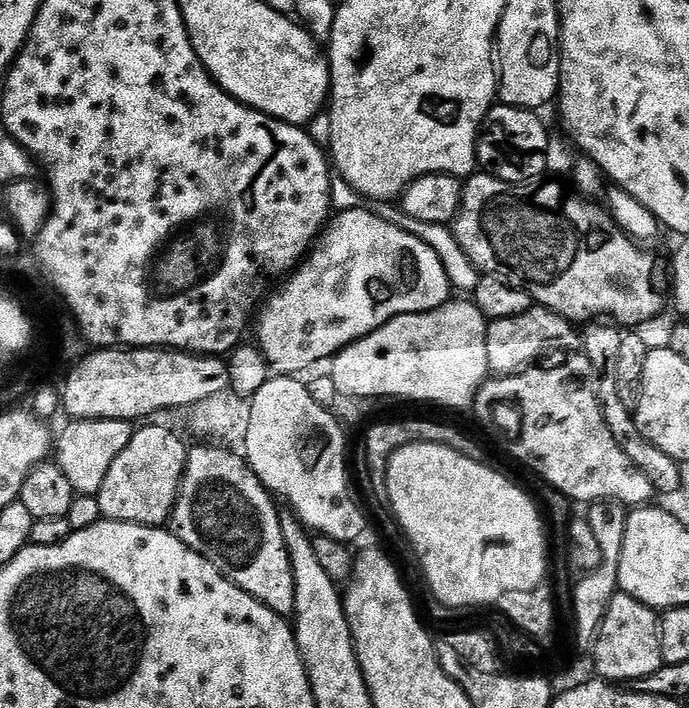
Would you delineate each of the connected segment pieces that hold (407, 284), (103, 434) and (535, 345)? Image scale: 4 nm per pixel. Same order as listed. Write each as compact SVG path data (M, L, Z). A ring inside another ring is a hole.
M363 206L337 211L299 267L280 286L263 301L258 312L260 325L256 328L260 351L280 374L300 374L296 372L306 371L319 360L331 361L337 352L396 316L429 312L441 308L450 299L447 272L435 250L422 238L384 221L375 211L367 212Z
M78 420L65 426L58 432L54 444L54 460L59 464L62 474L74 486L77 496L97 496L102 490L102 482L106 482L106 474L110 474L110 466L114 466L114 458L126 450L134 428L127 420Z
M533 306L514 318L493 320L489 323L486 334L488 367L497 377L515 376L516 373L523 372L525 368L533 367L539 361L536 359L546 355L551 348L579 349L582 336L579 331L575 332L572 328L575 328L573 321L539 306Z

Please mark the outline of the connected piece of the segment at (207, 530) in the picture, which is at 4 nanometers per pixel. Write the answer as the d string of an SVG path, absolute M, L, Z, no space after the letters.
M212 446L216 448L192 448L188 453L188 465L184 467L184 481L180 483L180 493L176 499L176 509L172 511L170 521L171 531L176 533L176 536L186 546L190 546L198 554L202 554L208 559L218 571L221 572L226 579L232 581L242 589L246 594L250 594L255 600L260 600L269 608L274 610L278 615L285 618L291 617L296 610L296 591L294 590L294 574L290 566L290 558L286 550L286 542L282 538L282 526L278 522L278 504L270 495L267 488L260 480L260 477L252 471L252 467L248 465L247 459L243 455L228 451L223 446Z

